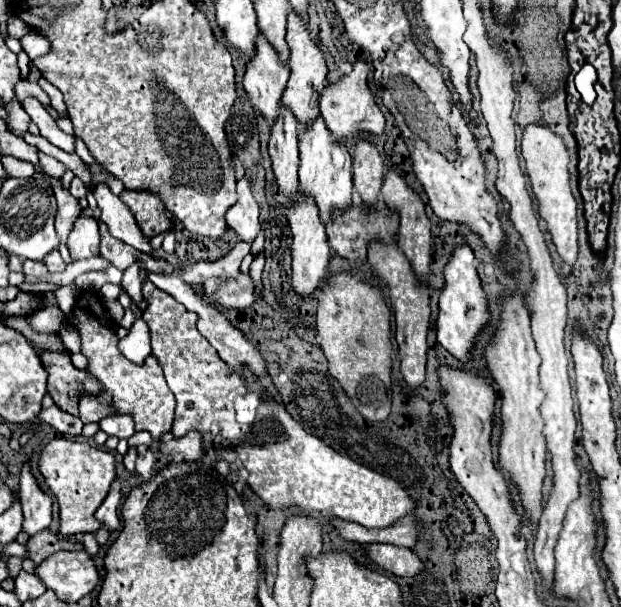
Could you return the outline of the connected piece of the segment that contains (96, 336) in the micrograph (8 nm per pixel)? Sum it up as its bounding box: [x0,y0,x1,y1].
[74,291,176,439]

